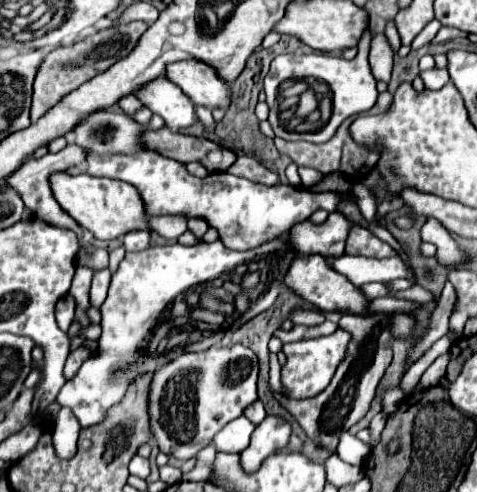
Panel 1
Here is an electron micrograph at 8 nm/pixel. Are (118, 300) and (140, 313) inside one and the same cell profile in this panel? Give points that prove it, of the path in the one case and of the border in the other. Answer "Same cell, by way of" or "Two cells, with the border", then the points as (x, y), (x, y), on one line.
Same cell, by way of (129, 307)

